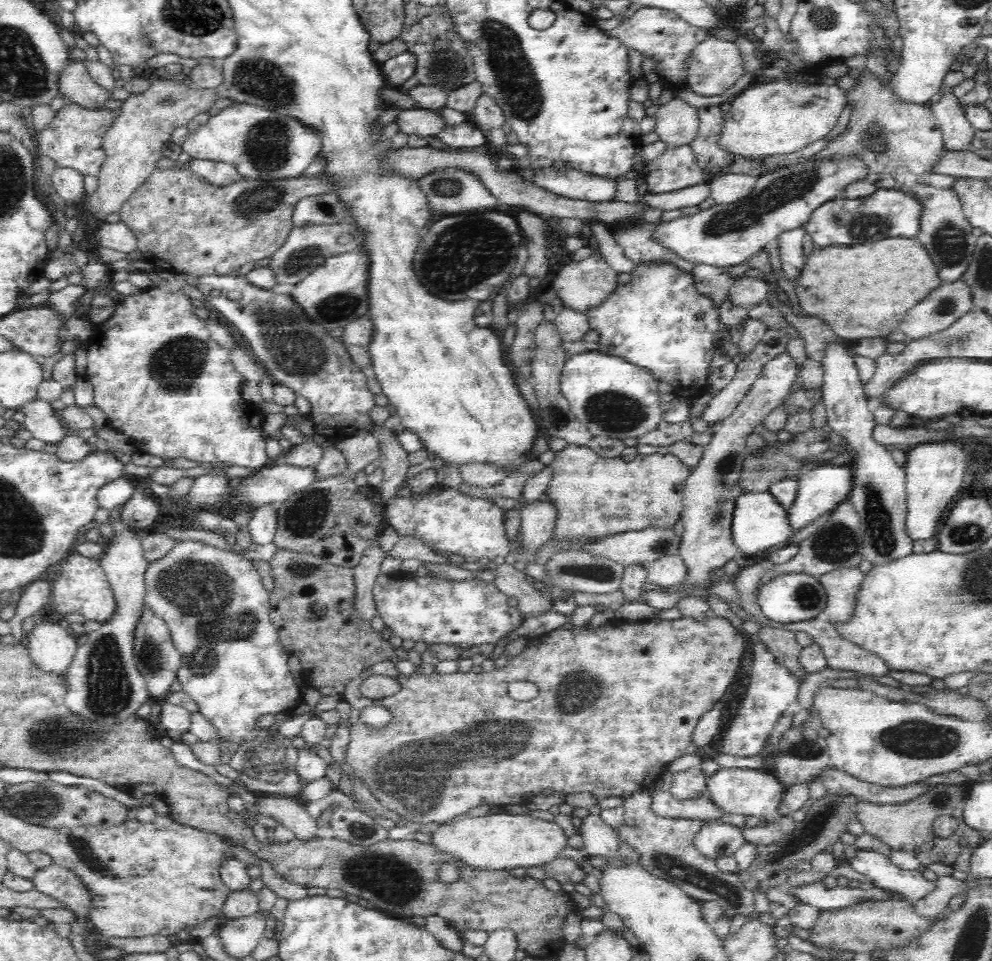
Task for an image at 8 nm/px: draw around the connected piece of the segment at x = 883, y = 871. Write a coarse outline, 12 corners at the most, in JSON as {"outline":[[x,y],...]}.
{"outline":[[857,850],[850,866],[876,888],[914,902],[935,883],[896,867],[888,855]]}

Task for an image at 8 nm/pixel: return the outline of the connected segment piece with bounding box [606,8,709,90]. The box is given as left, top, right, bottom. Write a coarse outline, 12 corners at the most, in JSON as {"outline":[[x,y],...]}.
{"outline":[[640,8],[606,32],[658,62],[673,90],[708,32],[668,10]]}

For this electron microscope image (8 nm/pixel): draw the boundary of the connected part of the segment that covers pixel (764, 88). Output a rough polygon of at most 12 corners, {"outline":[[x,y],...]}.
{"outline":[[787,79],[744,89],[718,144],[750,160],[823,139],[838,85]]}

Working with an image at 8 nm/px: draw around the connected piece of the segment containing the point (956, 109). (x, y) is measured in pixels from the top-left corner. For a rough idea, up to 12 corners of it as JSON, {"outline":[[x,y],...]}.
{"outline":[[944,84],[932,104],[945,150],[973,150],[976,131]]}

